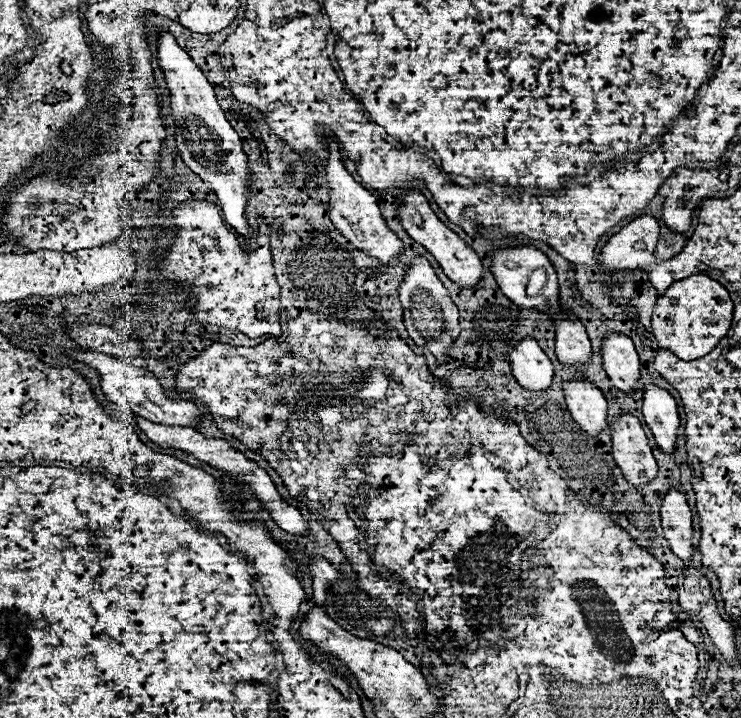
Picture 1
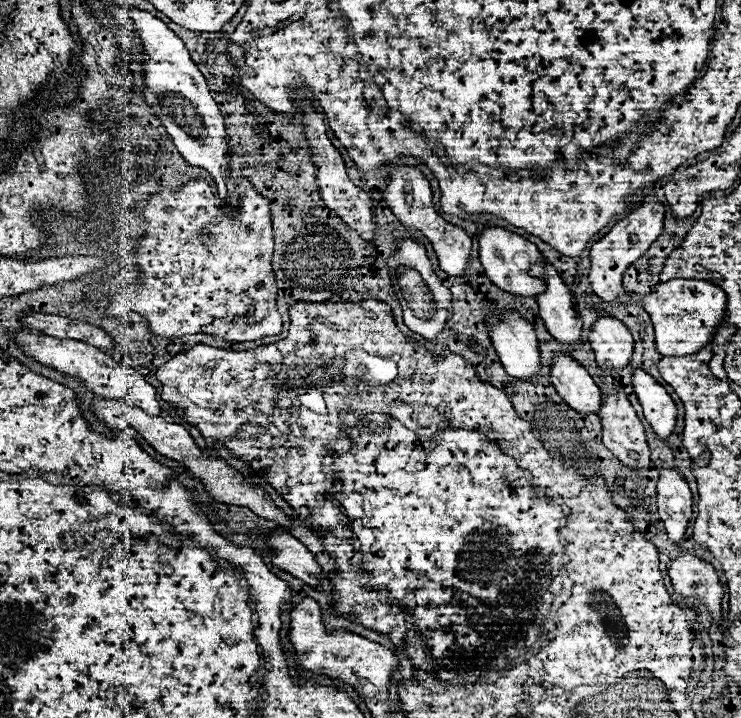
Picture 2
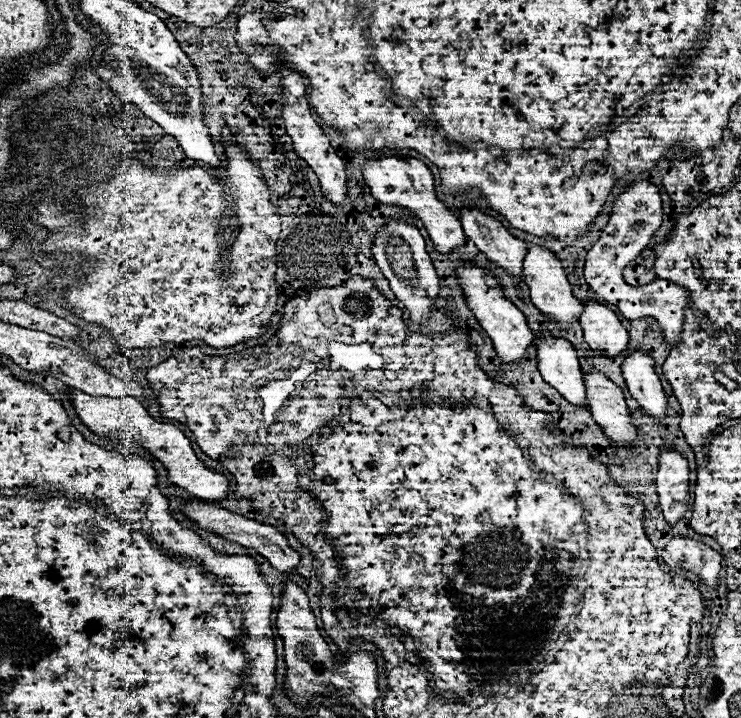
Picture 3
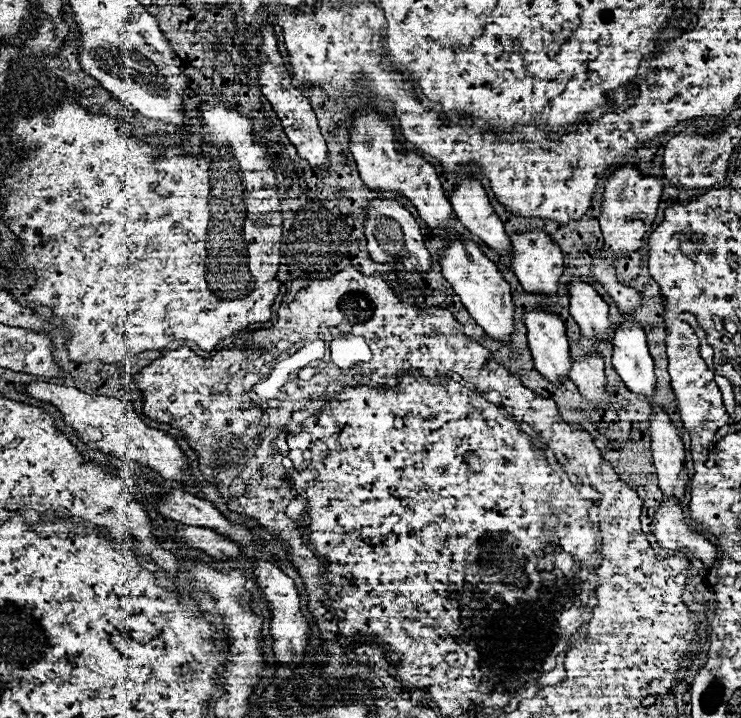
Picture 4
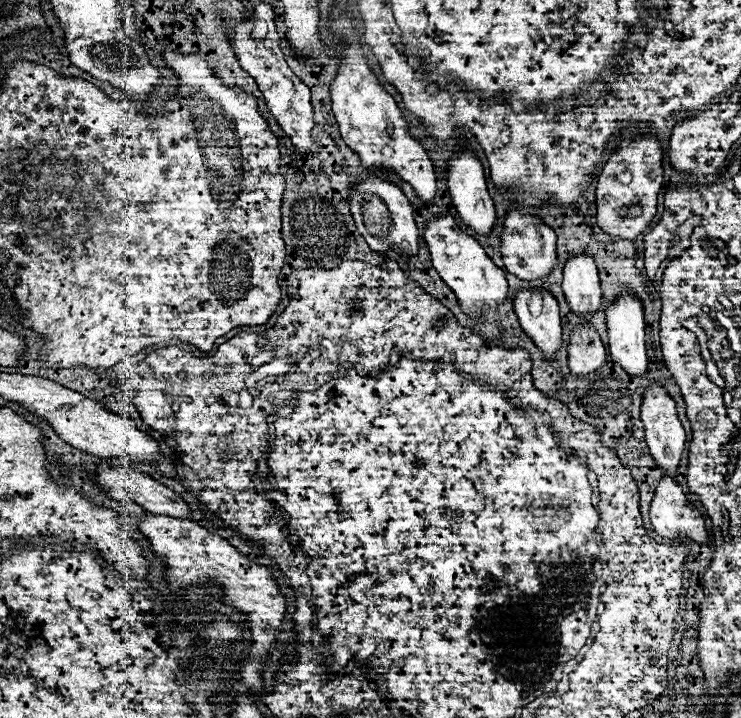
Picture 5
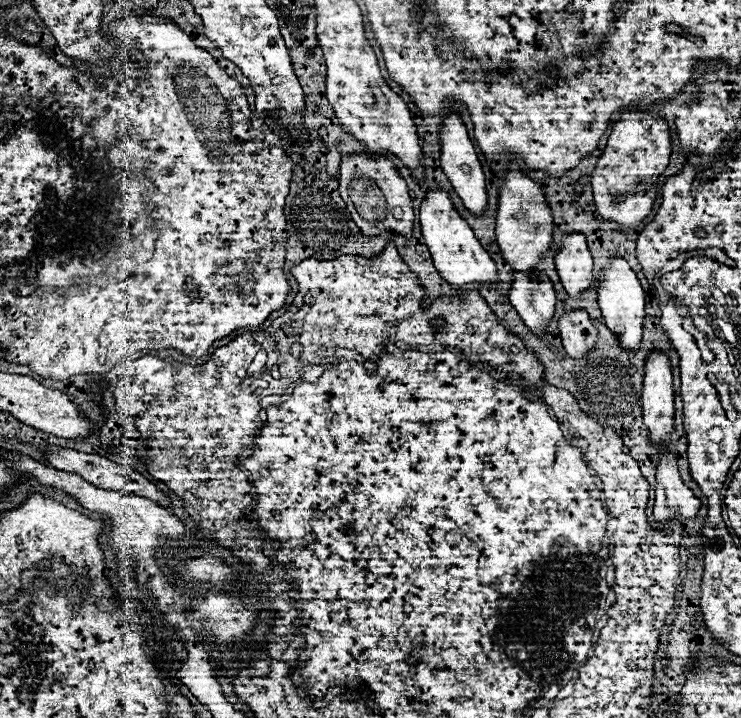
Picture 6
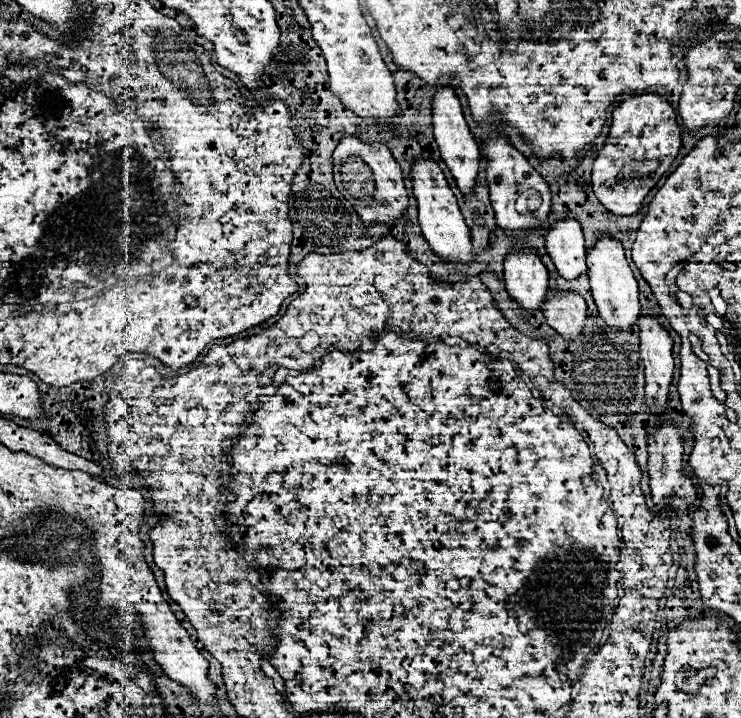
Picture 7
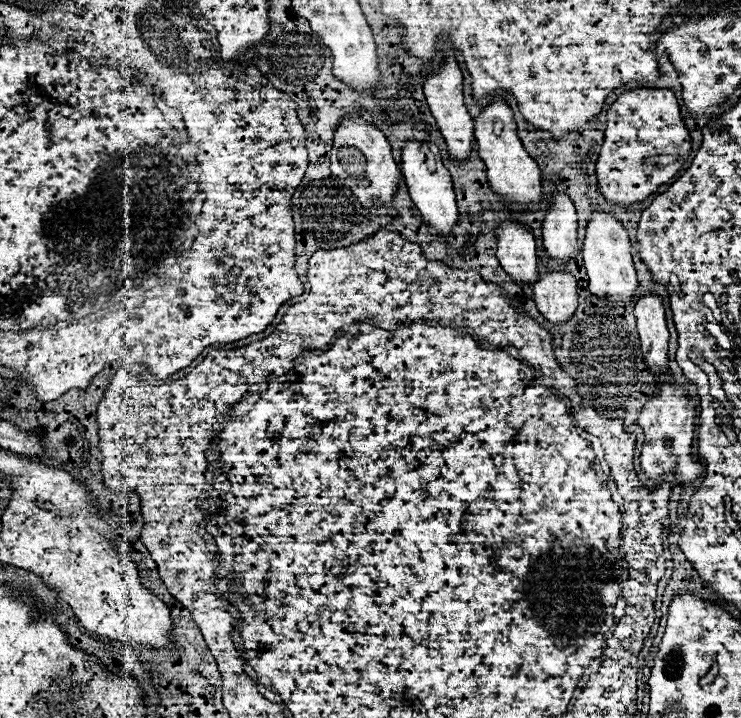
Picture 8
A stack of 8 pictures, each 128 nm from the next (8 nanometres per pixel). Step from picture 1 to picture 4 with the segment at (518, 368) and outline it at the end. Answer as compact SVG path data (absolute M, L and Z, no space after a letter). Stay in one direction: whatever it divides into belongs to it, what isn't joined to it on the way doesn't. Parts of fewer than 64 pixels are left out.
M454 242L448 248L440 250L440 264L444 278L452 284L454 292L462 298L462 304L476 320L476 324L484 328L484 332L490 338L498 342L510 342L510 336L516 330L514 302L510 294L510 284L502 278L496 264L490 262L474 242L468 242L466 246L462 242Z

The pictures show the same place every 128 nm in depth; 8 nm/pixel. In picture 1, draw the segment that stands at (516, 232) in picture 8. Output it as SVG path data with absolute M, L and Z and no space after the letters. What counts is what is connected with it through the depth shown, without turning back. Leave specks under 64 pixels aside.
M584 380L564 382L562 390L574 422L580 424L580 428L588 436L596 438L608 426L604 394L596 386Z

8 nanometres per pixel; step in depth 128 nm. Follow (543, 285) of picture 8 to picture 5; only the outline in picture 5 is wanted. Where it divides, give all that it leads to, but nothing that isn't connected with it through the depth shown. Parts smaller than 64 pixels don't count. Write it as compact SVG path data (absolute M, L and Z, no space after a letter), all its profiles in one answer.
M588 324L580 326L568 346L568 368L576 378L586 378L606 364L606 350L600 342L600 336Z

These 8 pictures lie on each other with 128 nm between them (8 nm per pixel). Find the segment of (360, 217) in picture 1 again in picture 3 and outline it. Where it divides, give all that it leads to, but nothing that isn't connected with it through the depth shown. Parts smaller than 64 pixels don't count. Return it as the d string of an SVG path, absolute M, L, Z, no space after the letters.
M282 66L282 104L284 104L284 120L286 120L286 130L294 140L294 150L296 154L310 164L310 168L316 172L320 180L320 188L326 200L334 204L344 204L346 202L346 170L344 170L344 160L338 156L338 152L330 146L328 138L324 136L322 128L318 126L316 118L310 112L310 104L306 100L306 86L302 84L302 78L298 72L292 72Z

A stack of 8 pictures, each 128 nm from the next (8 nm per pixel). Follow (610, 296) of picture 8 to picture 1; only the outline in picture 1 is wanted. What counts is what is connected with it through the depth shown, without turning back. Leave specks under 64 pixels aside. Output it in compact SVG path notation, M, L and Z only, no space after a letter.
M652 384L644 386L642 412L660 450L664 454L672 454L680 428L680 414L676 400L664 388Z

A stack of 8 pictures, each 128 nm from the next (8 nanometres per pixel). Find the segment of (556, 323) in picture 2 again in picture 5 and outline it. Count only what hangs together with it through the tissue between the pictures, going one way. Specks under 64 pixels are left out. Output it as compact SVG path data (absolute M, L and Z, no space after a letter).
M510 212L504 222L504 232L500 236L502 240L502 258L504 266L510 274L514 274L520 280L538 280L548 276L556 266L556 234L552 228L540 224L536 216L522 216L520 212Z

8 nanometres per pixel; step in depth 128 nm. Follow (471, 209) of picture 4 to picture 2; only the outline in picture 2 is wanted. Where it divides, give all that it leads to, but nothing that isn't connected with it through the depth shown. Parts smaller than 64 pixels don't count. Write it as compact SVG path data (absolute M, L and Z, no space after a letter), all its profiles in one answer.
M484 228L478 240L480 240L480 262L484 266L484 272L500 290L522 298L536 298L538 294L544 292L546 282L528 274L532 266L546 262L536 244L502 228Z

